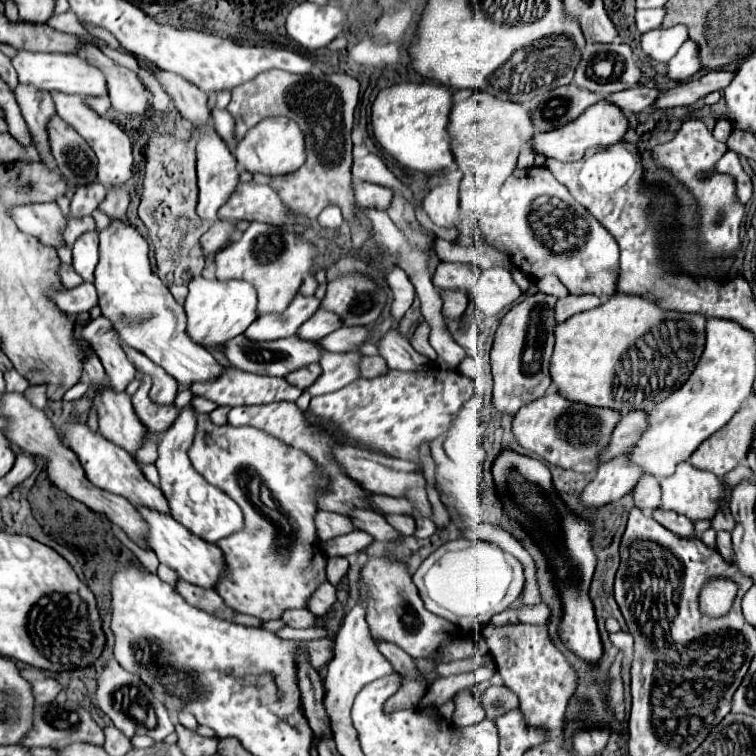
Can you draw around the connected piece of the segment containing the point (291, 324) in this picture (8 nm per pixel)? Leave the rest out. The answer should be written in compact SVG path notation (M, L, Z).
M298 293L284 313L258 317L244 331L244 337L250 337L252 341L276 341L276 339L292 337L298 333L302 323L306 323L320 309L320 303L322 301L314 295L304 297L302 293Z

